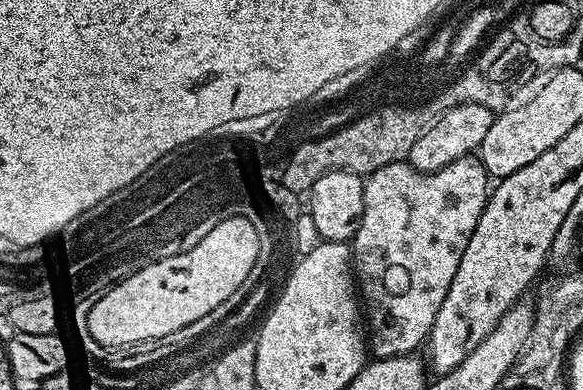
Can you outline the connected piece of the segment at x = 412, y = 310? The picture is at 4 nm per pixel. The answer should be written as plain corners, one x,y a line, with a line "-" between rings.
476,156
454,160
454,164
446,164
446,168
432,174
421,174
407,160
387,162
364,178
364,211
350,245
358,290
366,307
370,350
376,358
412,354
427,343
434,316
438,316
438,308
442,308
442,300
450,292
450,280
458,272
458,263
462,252
466,252
466,244
470,244
474,228
478,228
478,216
482,216
489,193
488,173

